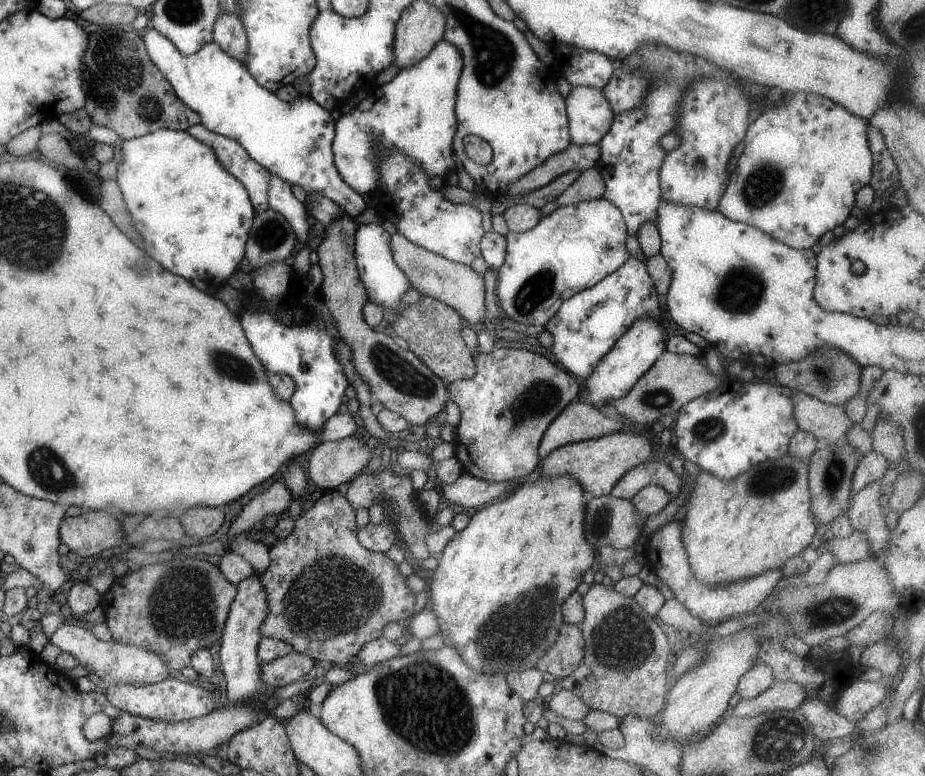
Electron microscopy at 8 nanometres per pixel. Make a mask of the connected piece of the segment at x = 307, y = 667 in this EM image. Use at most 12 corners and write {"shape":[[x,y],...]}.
{"shape":[[293,651],[262,665],[262,680],[286,686],[318,664]]}

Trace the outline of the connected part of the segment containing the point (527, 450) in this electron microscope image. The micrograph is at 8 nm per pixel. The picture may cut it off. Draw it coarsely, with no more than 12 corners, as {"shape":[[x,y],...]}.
{"shape":[[524,349],[474,354],[448,385],[454,454],[488,482],[524,478],[578,396]]}

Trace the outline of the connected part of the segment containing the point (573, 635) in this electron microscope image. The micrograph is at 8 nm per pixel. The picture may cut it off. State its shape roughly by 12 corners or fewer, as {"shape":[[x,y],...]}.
{"shape":[[563,623],[554,646],[536,662],[558,680],[584,658],[578,625]]}

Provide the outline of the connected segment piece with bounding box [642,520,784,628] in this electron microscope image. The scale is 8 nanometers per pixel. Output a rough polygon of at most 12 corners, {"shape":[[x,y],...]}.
{"shape":[[682,520],[643,545],[644,567],[707,628],[765,605],[781,568],[704,584],[682,546]]}

